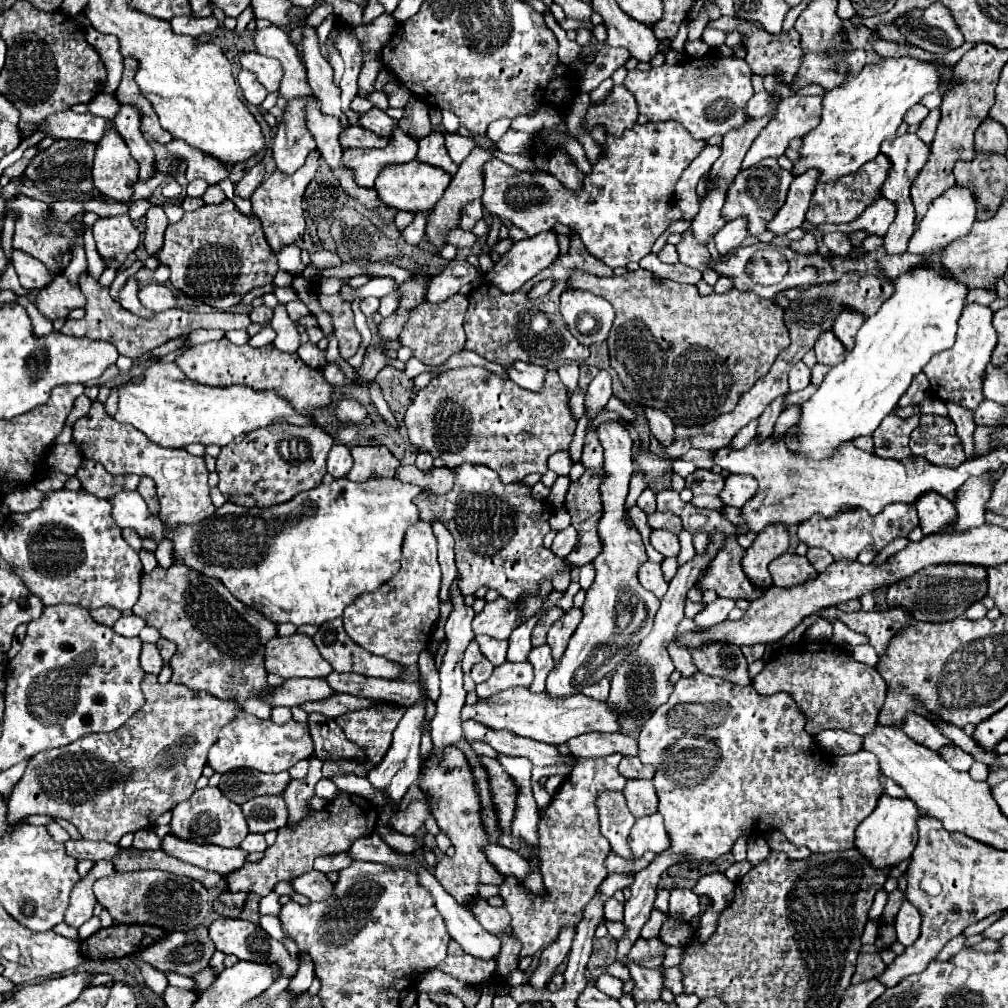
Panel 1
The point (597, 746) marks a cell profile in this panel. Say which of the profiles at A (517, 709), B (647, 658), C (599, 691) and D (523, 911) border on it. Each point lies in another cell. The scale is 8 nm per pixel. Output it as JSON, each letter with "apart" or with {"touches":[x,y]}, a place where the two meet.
{"A":{"touches":[591,731]},"B":{"touches":[626,734]},"C":"apart","D":{"touches":[602,758]}}

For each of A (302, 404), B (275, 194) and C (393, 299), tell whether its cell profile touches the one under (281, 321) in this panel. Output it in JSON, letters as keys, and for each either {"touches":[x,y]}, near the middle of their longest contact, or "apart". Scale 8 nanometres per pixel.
{"A":{"touches":[281,349]},"B":"apart","C":"apart"}

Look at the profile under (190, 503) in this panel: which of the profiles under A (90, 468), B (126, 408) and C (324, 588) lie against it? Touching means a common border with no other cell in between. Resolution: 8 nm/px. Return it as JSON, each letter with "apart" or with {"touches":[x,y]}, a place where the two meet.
{"A":{"touches":[109,471]},"B":{"touches":[145,435]},"C":{"touches":[184,523]}}

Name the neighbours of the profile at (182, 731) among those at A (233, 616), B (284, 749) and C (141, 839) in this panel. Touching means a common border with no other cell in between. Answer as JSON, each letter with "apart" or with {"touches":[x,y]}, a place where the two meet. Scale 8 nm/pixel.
{"A":{"touches":[207,693]},"B":{"touches":[217,735]},"C":{"touches":[143,828]}}

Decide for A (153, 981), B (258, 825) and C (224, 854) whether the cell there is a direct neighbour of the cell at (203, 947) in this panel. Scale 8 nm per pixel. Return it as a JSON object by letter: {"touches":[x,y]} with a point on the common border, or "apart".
{"A":{"touches":[153,967]},"B":"apart","C":"apart"}

